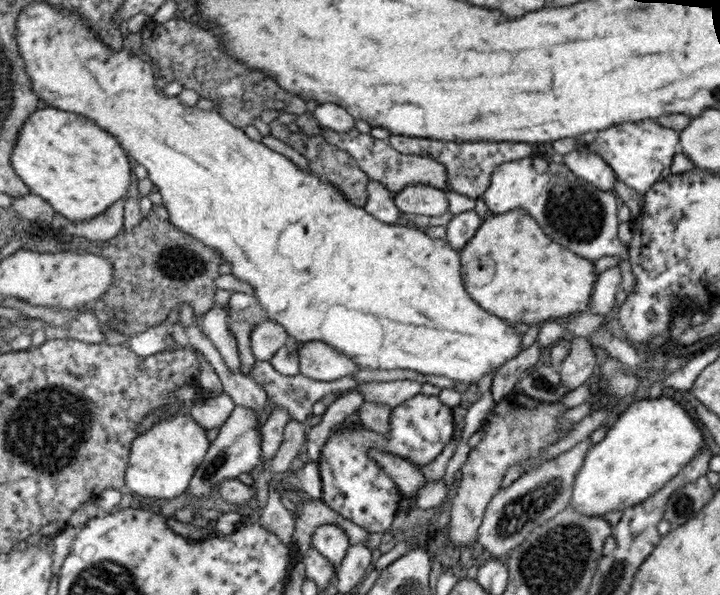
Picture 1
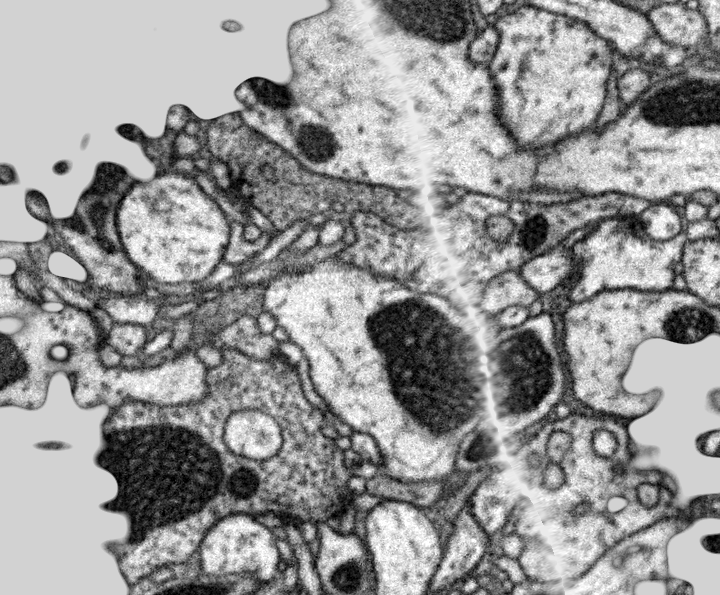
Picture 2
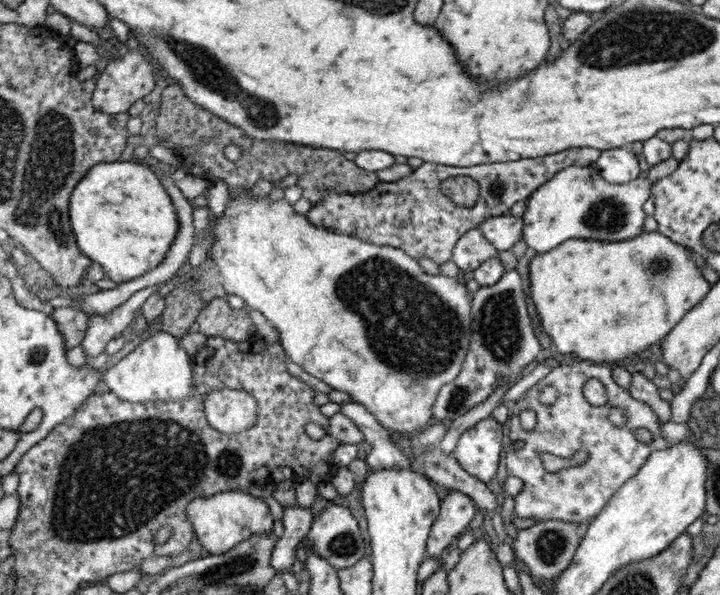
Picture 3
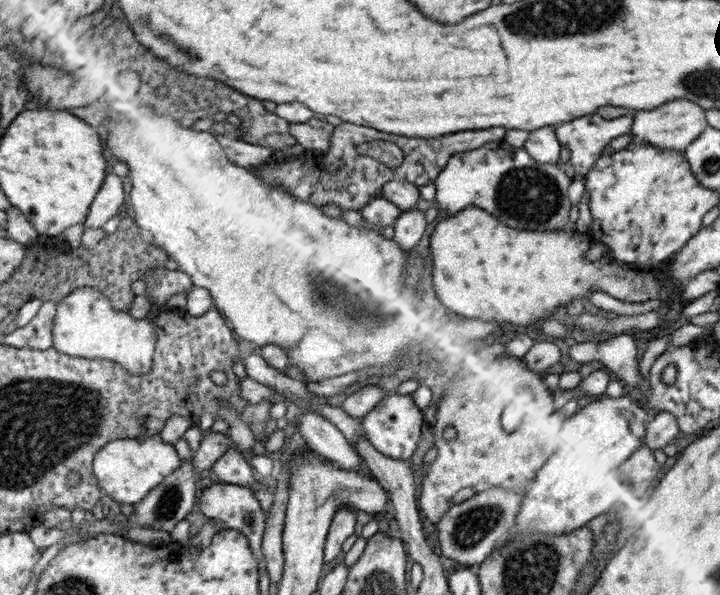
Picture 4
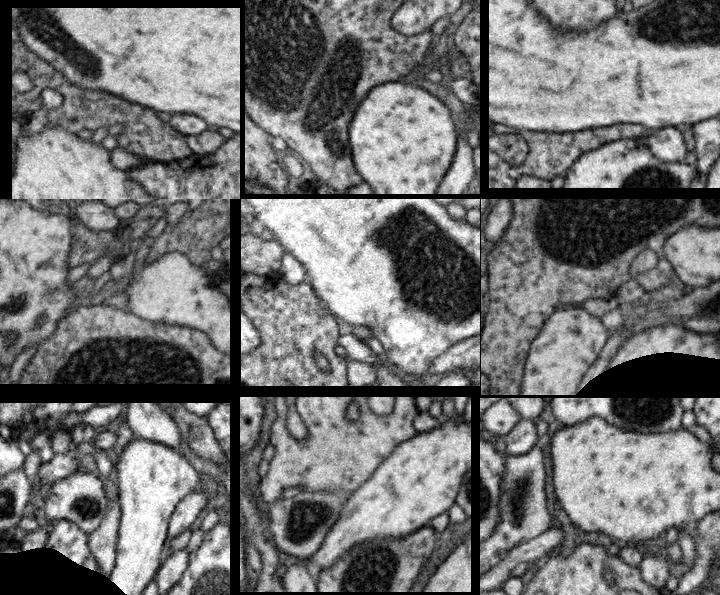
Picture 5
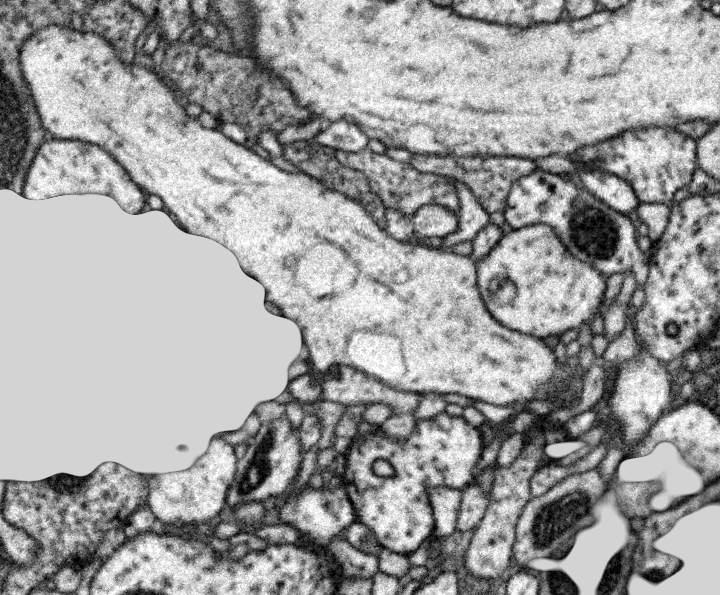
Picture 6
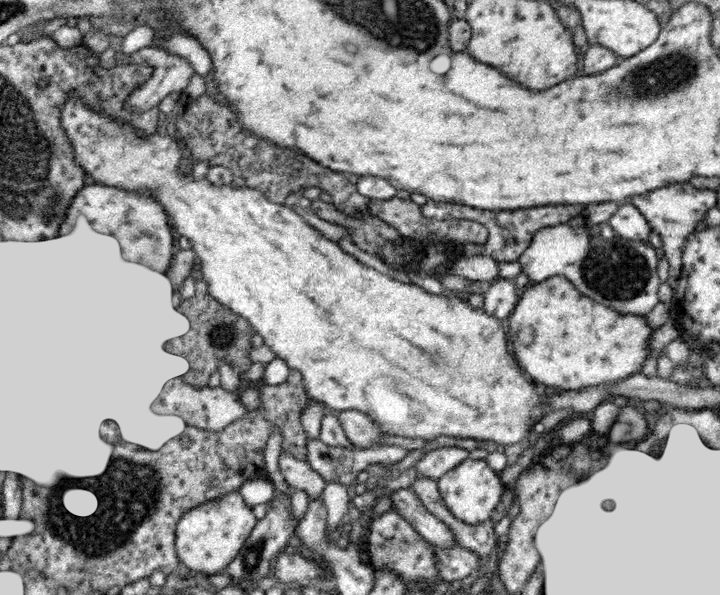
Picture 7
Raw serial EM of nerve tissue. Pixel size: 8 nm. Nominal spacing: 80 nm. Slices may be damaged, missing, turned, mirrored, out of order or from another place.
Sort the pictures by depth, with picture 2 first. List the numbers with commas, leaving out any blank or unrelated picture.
2, 3, 5, 4, 7, 1, 6

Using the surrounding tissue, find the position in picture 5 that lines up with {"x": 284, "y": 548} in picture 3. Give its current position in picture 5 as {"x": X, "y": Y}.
{"x": 31, "y": 500}

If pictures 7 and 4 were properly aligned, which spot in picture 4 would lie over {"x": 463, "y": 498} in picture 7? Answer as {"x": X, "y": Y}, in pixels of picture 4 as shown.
{"x": 386, "y": 433}

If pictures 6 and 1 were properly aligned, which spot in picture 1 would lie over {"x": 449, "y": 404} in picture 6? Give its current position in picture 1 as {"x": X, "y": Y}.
{"x": 425, "y": 384}

